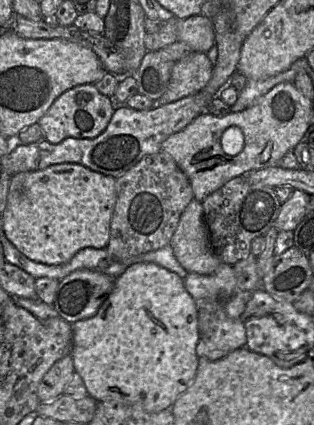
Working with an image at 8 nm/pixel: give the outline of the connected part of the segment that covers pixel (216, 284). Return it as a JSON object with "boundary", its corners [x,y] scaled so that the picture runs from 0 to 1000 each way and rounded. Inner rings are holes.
{"boundary":[[[704,619],[672,647],[599,642],[583,661],[586,675],[611,696],[627,727],[634,786],[624,814],[627,840],[688,849],[745,824],[780,816],[783,779],[768,741],[780,729],[796,689],[783,689],[758,675],[742,628]]]}

